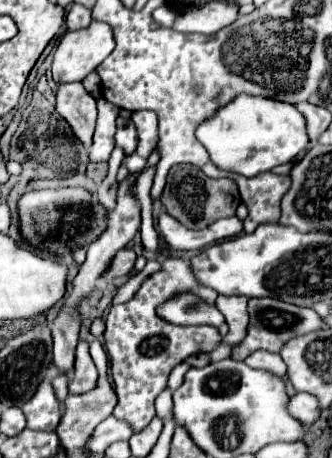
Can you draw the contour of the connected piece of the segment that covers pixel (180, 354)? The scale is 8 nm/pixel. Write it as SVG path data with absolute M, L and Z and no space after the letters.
M166 259L162 267L164 267L162 271L150 275L142 283L140 291L134 295L132 301L112 307L106 315L104 343L110 355L114 391L118 395L118 405L114 409L114 415L118 419L128 421L134 427L134 431L142 431L156 415L154 399L158 393L166 389L170 371L186 357L196 353L210 353L222 343L222 335L216 327L206 327L206 325L174 327L172 323L162 323L162 319L154 315L154 307L158 307L162 299L174 293L192 293L210 305L215 305L218 297L214 290L198 283L188 261Z

